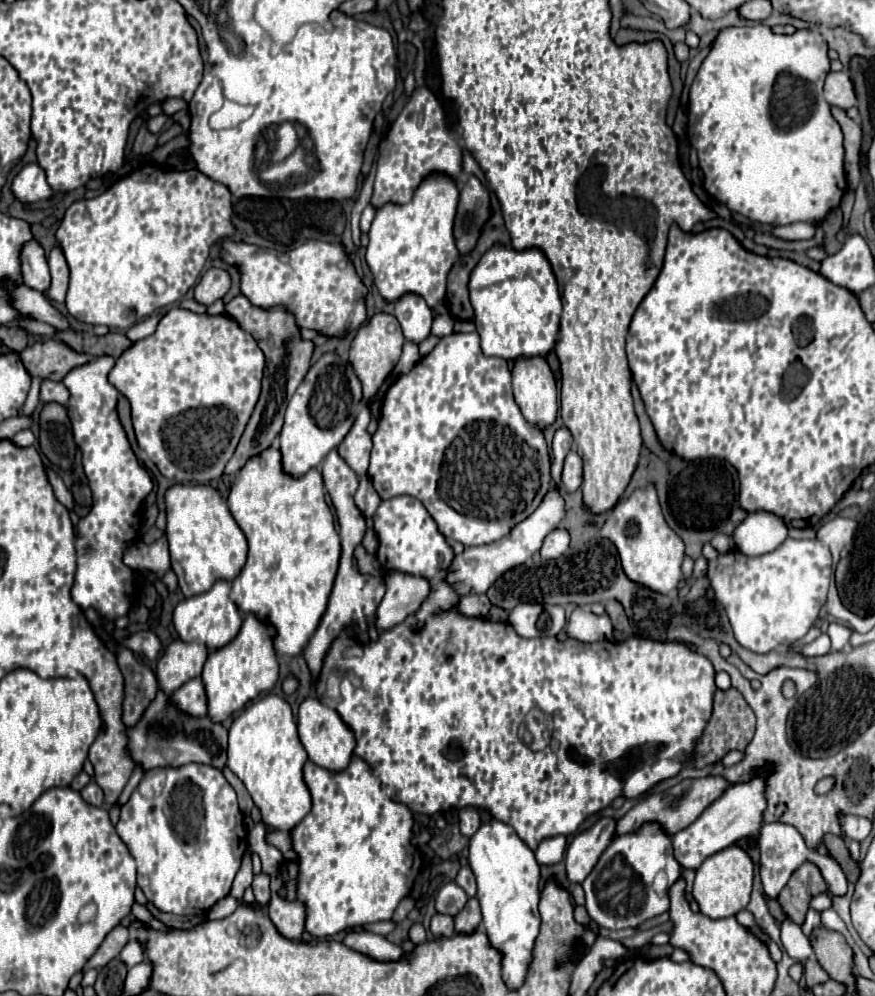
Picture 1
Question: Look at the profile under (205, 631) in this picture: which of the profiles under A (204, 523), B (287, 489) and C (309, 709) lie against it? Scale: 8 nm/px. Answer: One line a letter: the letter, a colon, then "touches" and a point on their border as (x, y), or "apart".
A: touches (208, 589)
B: touches (232, 600)
C: apart

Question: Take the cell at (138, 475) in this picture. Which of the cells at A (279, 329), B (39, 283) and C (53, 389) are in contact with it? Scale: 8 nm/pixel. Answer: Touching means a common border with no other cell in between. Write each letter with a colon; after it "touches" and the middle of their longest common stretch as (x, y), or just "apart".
A: apart
B: apart
C: touches (68, 392)

